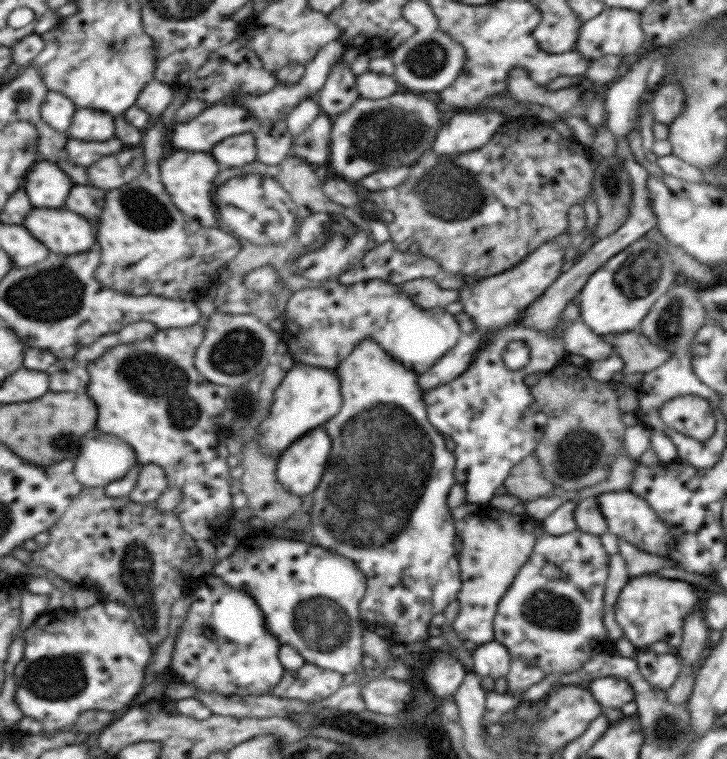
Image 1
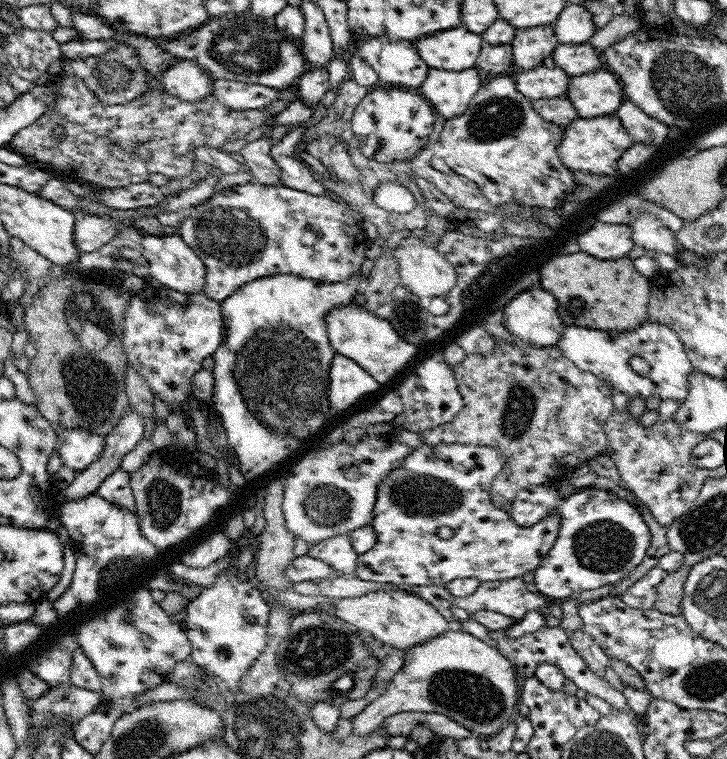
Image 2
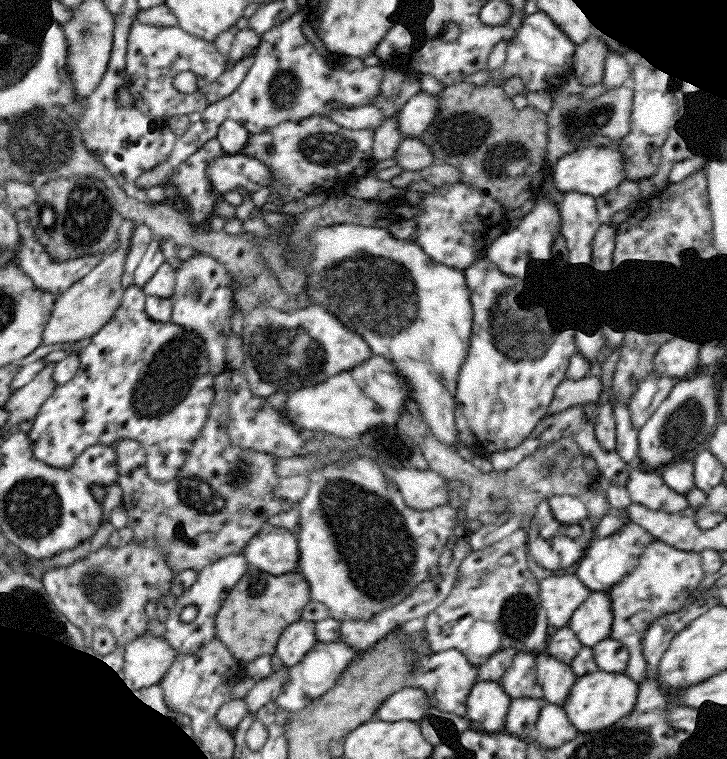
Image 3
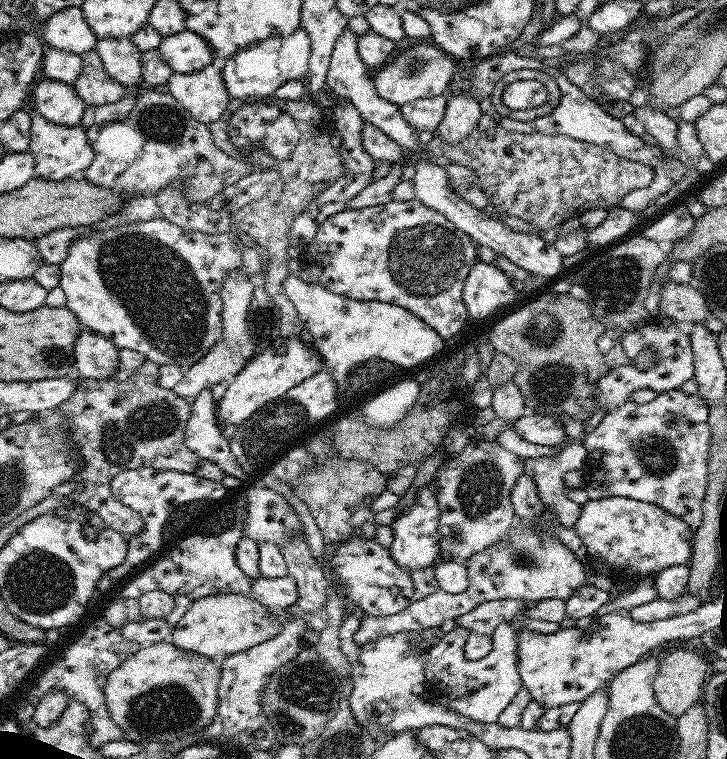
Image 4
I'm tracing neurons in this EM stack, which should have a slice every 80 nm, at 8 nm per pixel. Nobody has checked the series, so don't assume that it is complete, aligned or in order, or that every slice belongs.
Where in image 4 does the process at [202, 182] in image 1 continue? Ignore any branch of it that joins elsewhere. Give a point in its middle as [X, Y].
[204, 95]

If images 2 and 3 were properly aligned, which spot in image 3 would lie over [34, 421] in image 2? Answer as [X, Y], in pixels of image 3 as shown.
[466, 75]

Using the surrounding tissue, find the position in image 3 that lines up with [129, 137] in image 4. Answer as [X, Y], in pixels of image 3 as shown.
[491, 631]

